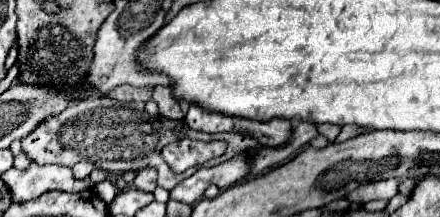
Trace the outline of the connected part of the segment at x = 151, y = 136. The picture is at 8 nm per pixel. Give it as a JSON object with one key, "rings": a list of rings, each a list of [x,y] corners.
{"rings":[[[88,96],[86,100],[70,104],[62,114],[56,118],[48,118],[38,126],[32,134],[22,138],[22,152],[32,160],[38,162],[40,166],[46,164],[58,164],[58,166],[74,166],[80,160],[90,160],[94,162],[96,168],[102,168],[106,172],[118,174],[126,170],[140,170],[146,166],[152,166],[158,170],[158,186],[172,190],[178,182],[188,178],[186,172],[176,174],[170,172],[166,162],[160,156],[162,146],[170,142],[178,142],[180,138],[220,138],[228,142],[226,154],[220,158],[214,158],[214,164],[220,164],[224,160],[230,160],[238,156],[240,152],[246,152],[248,148],[256,146],[258,142],[246,134],[206,134],[198,132],[186,126],[186,122],[176,122],[176,120],[166,120],[162,116],[148,116],[144,110],[142,102],[118,102],[110,96],[102,98],[92,98]]]}

